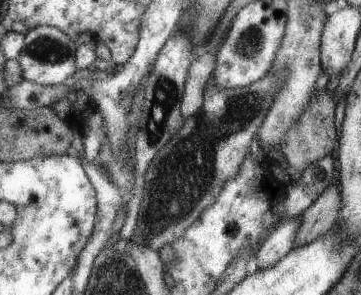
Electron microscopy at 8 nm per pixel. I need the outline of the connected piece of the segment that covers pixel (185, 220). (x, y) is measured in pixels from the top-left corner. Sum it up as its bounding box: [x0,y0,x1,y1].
[127,70,288,252]

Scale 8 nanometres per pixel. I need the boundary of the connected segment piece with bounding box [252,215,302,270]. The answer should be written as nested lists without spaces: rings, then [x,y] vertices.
[[[302,215],[286,220],[284,226],[280,224],[258,249],[252,267],[266,270],[266,268],[274,266],[278,260],[282,260],[295,246],[296,232],[298,232],[300,222],[302,222]]]

